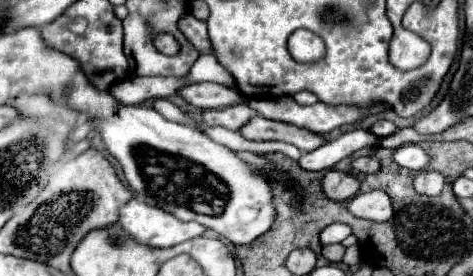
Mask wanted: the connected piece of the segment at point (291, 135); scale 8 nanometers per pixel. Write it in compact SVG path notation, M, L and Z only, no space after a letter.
M255 115L253 119L249 119L239 129L239 133L245 139L253 139L253 141L285 141L299 147L303 153L313 151L325 143L321 135L305 133L305 129L297 129L295 125L287 125L279 121L269 121L261 115Z

